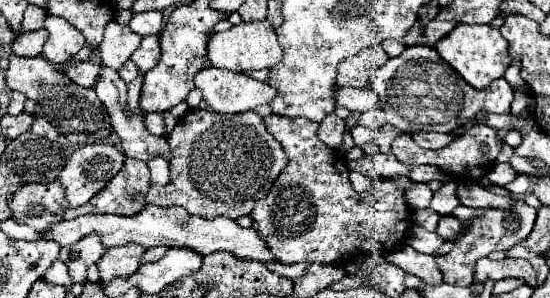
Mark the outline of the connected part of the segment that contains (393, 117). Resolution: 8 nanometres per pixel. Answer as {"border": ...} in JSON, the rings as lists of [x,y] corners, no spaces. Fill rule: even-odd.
{"border":[[[412,46],[406,48],[400,56],[390,58],[382,68],[376,70],[372,84],[374,92],[380,98],[380,108],[370,110],[360,116],[358,124],[368,128],[380,128],[384,124],[392,124],[402,132],[452,132],[458,128],[458,116],[472,120],[476,112],[510,112],[510,104],[514,98],[514,88],[498,78],[486,90],[474,90],[458,72],[446,64],[438,52],[430,46]],[[458,86],[462,90],[462,98],[458,100]]]}

